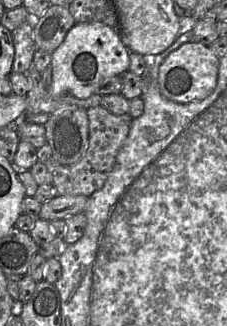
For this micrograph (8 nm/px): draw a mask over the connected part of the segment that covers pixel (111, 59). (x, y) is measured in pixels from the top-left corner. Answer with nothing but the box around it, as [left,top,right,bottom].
[48,23,130,99]

